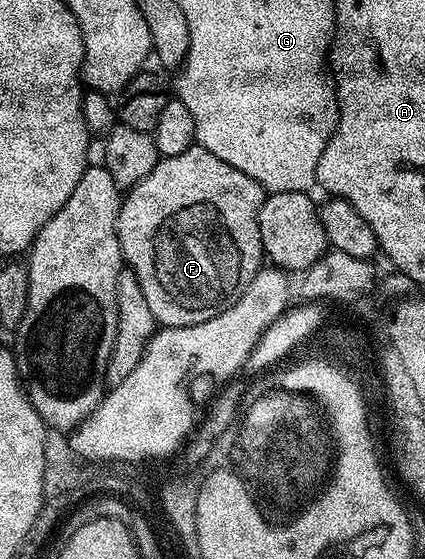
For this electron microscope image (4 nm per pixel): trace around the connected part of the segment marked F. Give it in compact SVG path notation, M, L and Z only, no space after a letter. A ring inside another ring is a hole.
M193 145L190 149L186 149L186 153L178 153L169 159L161 158L155 169L123 196L116 222L120 254L127 270L132 271L134 277L138 277L138 285L142 285L142 293L150 305L150 313L154 313L160 327L185 327L186 325L198 325L202 321L210 321L210 317L222 313L248 288L250 281L254 281L254 277L266 259L258 229L258 213L262 209L265 198L264 186L254 181L254 177L246 177L246 173L234 169L234 165L226 165L226 161L214 157L214 153L210 153L205 147L199 145Z

